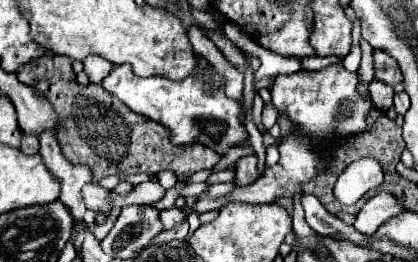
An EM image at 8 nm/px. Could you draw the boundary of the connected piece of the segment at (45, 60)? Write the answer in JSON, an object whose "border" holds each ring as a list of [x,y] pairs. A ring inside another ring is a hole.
{"border":[[[66,56],[36,58],[34,62],[20,66],[16,76],[22,84],[34,86],[54,106],[62,118],[62,138],[58,138],[58,142],[64,158],[70,164],[86,164],[92,170],[96,184],[112,174],[126,178],[130,174],[158,174],[162,170],[172,170],[178,182],[186,182],[194,172],[212,168],[222,158],[202,144],[182,148],[170,146],[170,134],[166,134],[166,128],[158,126],[158,122],[134,114],[124,102],[118,102],[118,98],[102,90],[100,84],[76,84],[72,60]]]}

